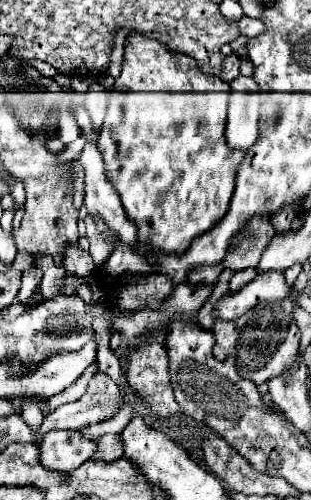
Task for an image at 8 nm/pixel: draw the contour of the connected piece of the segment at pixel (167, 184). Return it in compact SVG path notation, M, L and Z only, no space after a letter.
M113 93L111 101L107 105L107 115L105 115L105 123L101 127L99 133L99 141L97 147L103 155L105 161L105 175L111 181L111 185L115 187L115 191L121 197L123 209L127 213L127 217L137 225L137 243L149 245L151 247L151 257L159 257L159 255L183 255L187 251L187 247L191 245L191 241L199 235L203 235L205 231L209 231L229 209L229 199L233 195L233 187L235 187L235 177L237 177L237 169L245 157L243 151L235 151L229 149L225 143L225 117L227 117L227 93Z

